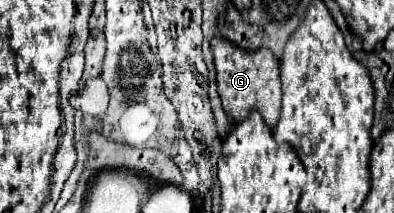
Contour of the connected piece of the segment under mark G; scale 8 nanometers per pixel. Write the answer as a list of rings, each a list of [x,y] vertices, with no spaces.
[[[215,37],[211,41],[211,51],[217,67],[217,91],[225,113],[239,123],[251,111],[259,111],[263,121],[273,129],[279,123],[281,113],[281,79],[279,79],[279,61],[269,49],[259,49],[257,53],[245,53],[229,41]]]

